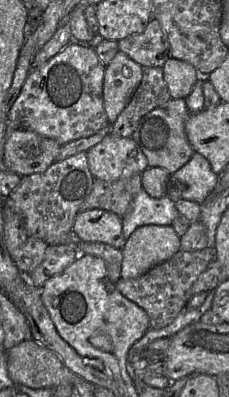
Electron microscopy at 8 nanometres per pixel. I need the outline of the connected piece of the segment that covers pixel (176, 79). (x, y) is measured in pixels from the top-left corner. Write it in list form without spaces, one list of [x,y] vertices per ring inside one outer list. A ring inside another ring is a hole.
[[[171,57],[162,69],[164,80],[173,99],[186,98],[202,78],[192,64]]]

